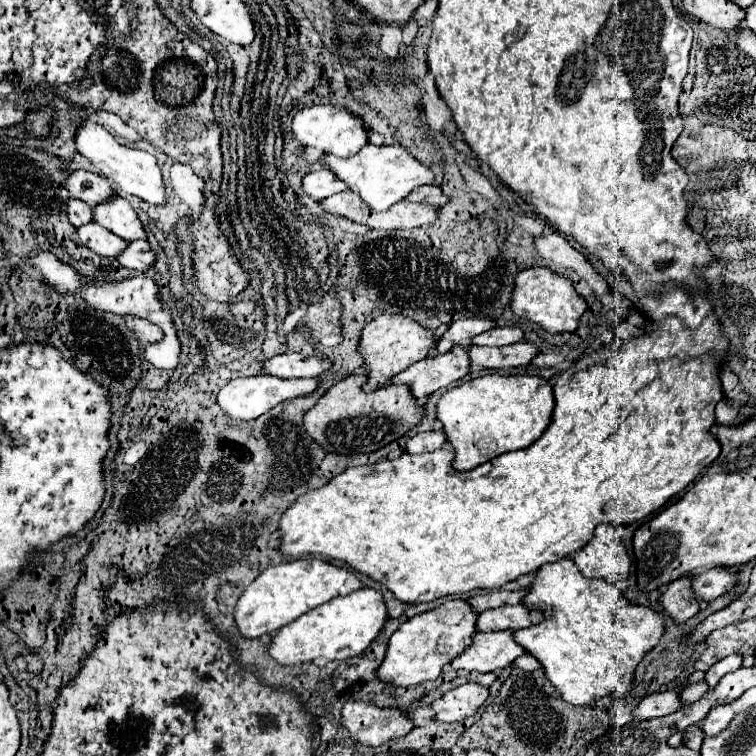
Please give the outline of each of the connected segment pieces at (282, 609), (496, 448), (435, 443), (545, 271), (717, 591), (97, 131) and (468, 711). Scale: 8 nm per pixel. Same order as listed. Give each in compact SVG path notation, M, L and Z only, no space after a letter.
M301 558L293 562L283 562L263 570L239 596L235 604L235 624L243 638L259 638L269 634L293 620L297 620L307 610L335 598L359 590L359 578L339 566L329 564L321 558Z
M487 374L487 376L479 376L475 380L469 380L461 386L445 390L437 402L437 420L441 420L443 432L447 434L447 442L455 450L453 468L463 472L463 470L473 470L473 468L481 466L483 462L489 462L489 460L505 454L505 452L531 446L549 428L551 418L553 418L551 416L553 408L555 408L553 390L545 378Z
M417 432L413 438L407 442L407 452L411 454L423 454L423 452L433 452L445 444L445 434L443 432Z
M535 266L535 268L527 268L527 270L517 274L509 308L519 320L533 322L549 334L557 334L557 332L563 334L563 332L575 332L577 330L579 318L587 310L587 304L575 292L571 280L551 272L549 268Z
M711 568L703 574L695 574L691 578L693 582L693 594L699 602L713 602L725 592L729 592L735 584L735 570L737 568Z
M81 120L77 124L73 140L75 140L77 152L81 156L85 156L99 170L101 176L105 176L107 180L115 182L125 194L133 194L133 196L137 196L137 198L141 198L145 202L151 202L151 204L163 204L165 202L161 170L159 170L157 160L155 160L153 154L119 144L113 138L111 132L107 132L101 124L91 122L91 120Z
M467 682L455 690L449 690L445 692L445 696L441 696L431 704L435 712L433 720L455 722L455 720L473 716L475 710L487 700L487 696L489 696L489 690L475 682Z

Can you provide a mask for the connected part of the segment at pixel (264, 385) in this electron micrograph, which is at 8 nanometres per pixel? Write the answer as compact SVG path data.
M251 376L251 378L235 378L229 384L225 384L217 396L219 408L231 418L231 420L255 420L261 414L269 412L275 408L275 404L295 398L295 396L305 396L317 388L317 378L299 378L299 380L279 380L273 376Z

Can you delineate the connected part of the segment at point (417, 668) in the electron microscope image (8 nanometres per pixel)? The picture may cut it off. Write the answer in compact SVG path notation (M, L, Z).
M449 600L431 612L409 618L389 638L385 658L375 672L377 680L389 686L415 686L435 680L441 674L441 666L449 664L471 644L471 636L475 634L475 618L477 614L463 600Z

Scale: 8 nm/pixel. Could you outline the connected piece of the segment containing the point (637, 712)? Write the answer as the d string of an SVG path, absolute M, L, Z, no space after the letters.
M673 690L655 692L655 694L645 696L639 702L639 706L635 706L631 710L631 716L639 718L639 720L651 720L651 718L657 718L657 716L671 714L671 712L679 710L679 706L681 706L681 698Z

